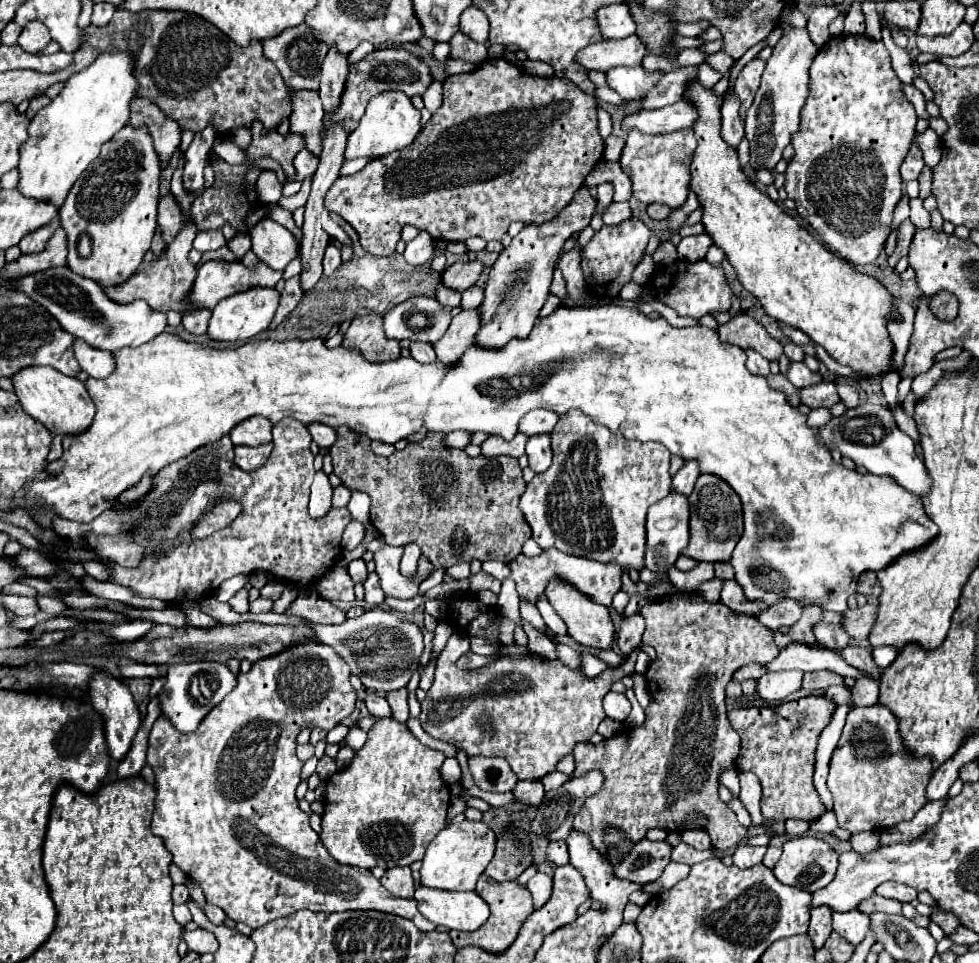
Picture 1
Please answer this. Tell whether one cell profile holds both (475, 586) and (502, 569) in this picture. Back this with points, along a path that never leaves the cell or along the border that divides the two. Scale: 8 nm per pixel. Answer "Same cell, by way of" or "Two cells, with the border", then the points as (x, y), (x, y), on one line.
Two cells, with the border (481, 569), (482, 571), (488, 573), (488, 575), (492, 575), (492, 577), (495, 577), (496, 579), (502, 581)

